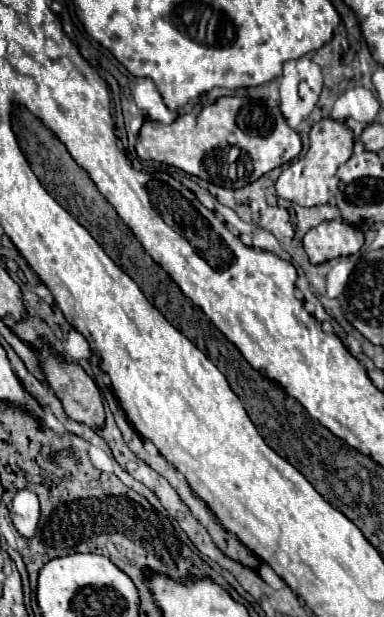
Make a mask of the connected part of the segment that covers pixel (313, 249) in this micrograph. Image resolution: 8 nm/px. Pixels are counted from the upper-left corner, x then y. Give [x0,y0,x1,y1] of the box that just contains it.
[304,221,364,263]

